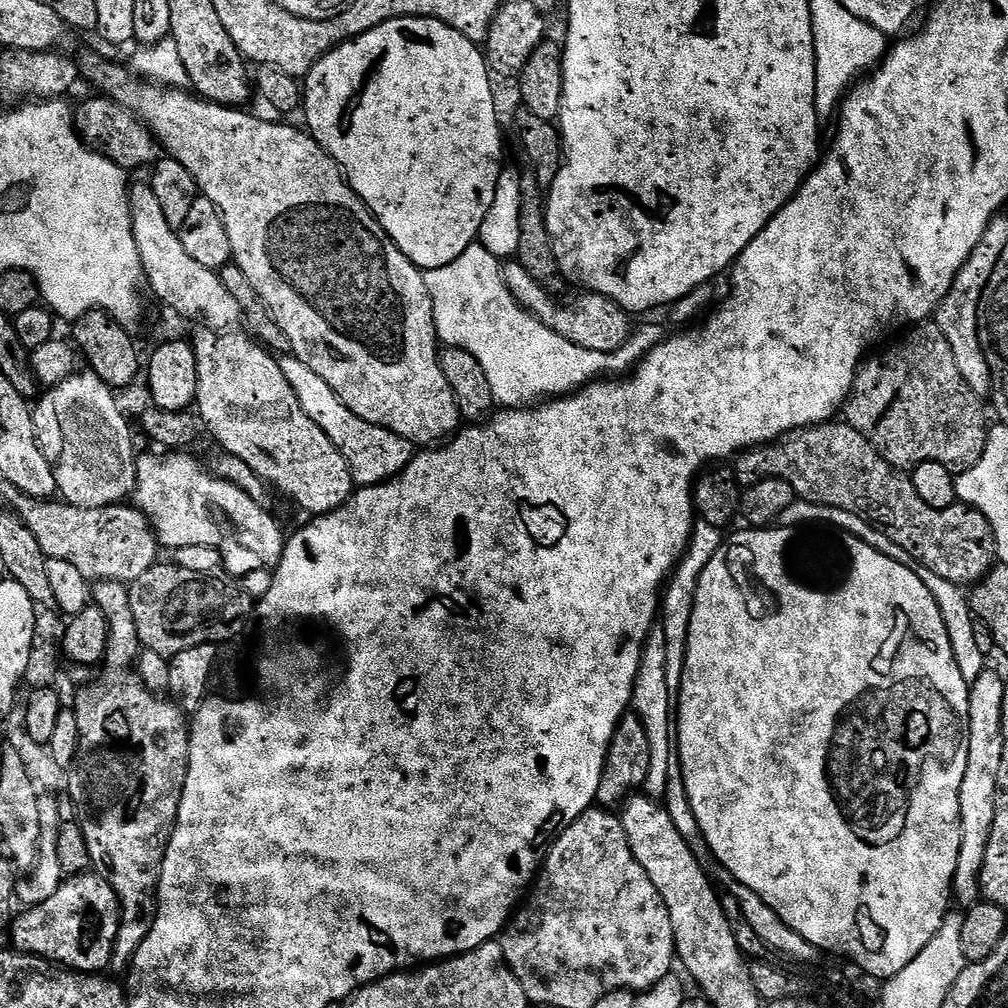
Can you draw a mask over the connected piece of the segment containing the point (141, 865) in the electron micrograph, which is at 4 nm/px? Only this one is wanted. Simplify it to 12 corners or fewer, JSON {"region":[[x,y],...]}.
{"region":[[129,585],[74,701],[67,768],[92,868],[114,890],[112,964],[156,921],[190,720],[133,670]]}

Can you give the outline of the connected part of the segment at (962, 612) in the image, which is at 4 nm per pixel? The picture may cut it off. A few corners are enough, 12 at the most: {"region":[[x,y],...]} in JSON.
{"region":[[797,499],[779,525],[820,522],[918,574],[946,624],[962,678],[986,670],[965,591],[918,563],[860,515]]}

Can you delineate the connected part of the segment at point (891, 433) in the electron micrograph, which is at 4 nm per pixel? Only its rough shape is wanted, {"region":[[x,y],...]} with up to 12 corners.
{"region":[[936,323],[869,355],[843,419],[895,468],[973,468],[990,421]]}

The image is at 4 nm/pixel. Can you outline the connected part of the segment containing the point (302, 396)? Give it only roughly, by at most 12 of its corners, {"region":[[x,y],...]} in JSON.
{"region":[[291,354],[279,362],[302,410],[346,458],[353,485],[393,480],[414,448],[358,418]]}

